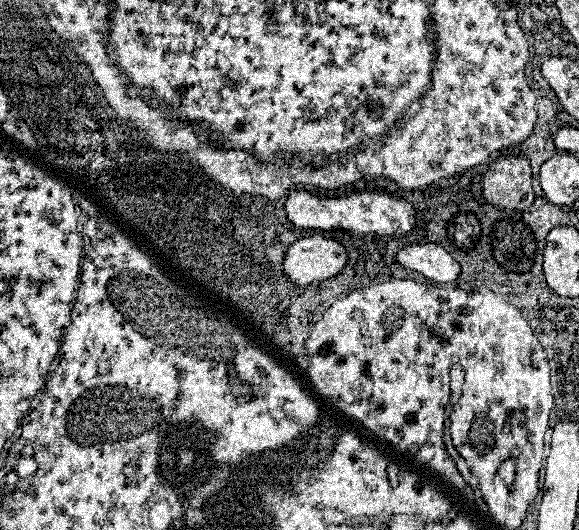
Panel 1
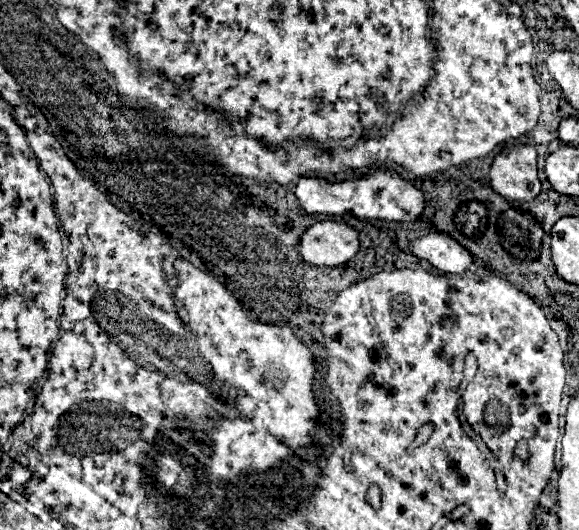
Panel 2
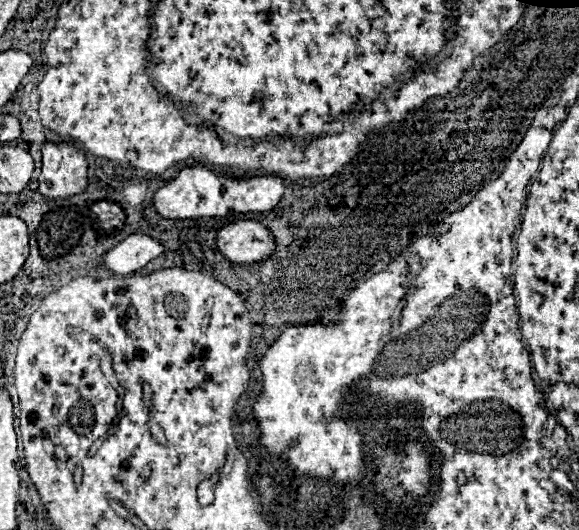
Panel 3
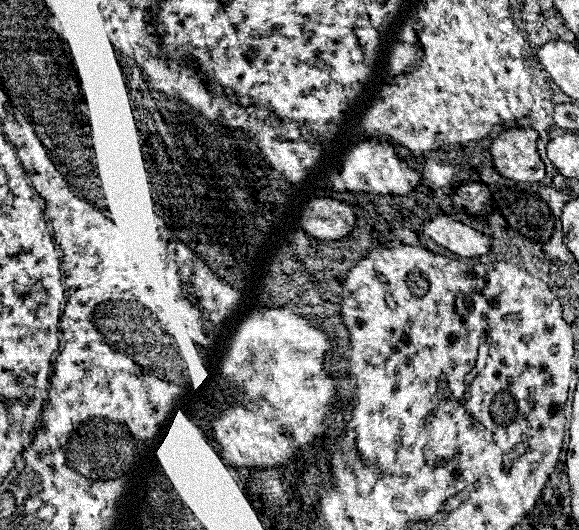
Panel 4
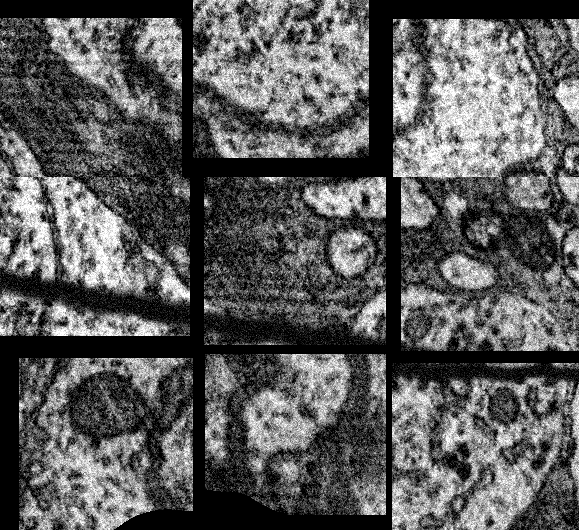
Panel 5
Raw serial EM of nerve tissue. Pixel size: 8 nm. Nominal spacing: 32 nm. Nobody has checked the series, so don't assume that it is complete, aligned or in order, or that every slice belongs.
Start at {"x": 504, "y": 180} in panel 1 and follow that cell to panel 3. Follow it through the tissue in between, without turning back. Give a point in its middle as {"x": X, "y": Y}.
{"x": 63, "y": 175}

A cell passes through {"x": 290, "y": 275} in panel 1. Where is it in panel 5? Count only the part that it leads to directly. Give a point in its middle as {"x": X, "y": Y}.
{"x": 349, "y": 252}

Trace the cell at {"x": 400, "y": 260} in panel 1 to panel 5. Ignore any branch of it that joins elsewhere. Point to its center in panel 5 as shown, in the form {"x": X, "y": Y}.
{"x": 467, "y": 273}

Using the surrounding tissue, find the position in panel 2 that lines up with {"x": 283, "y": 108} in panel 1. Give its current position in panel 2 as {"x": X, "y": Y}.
{"x": 290, "y": 99}

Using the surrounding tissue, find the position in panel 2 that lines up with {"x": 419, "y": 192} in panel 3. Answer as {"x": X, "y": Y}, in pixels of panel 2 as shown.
{"x": 159, "y": 192}

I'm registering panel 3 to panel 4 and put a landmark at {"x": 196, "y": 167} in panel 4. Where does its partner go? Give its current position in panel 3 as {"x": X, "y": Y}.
{"x": 412, "y": 164}

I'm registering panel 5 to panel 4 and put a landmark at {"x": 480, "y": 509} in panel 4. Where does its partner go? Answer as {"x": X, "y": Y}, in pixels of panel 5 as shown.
{"x": 484, "y": 509}

